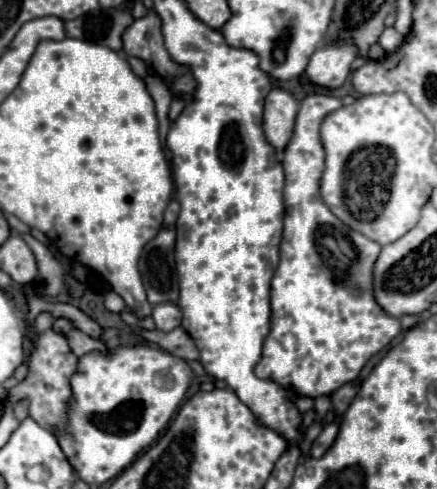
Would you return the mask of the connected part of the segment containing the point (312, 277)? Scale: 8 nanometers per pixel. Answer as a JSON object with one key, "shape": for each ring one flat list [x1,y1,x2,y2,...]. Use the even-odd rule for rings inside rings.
{"shape":[[315,91,309,93,301,101,293,137,281,153,281,163,285,169,285,231,281,241,281,259,271,281,271,331,263,343,263,357,257,363,261,379,269,379,285,389,293,389,297,395,311,399,331,395,341,385,355,381,365,363,401,333,399,319,387,315,371,291,371,267,375,267,381,245,353,229,347,229,345,223,331,213,319,195,319,179,325,169,325,149,321,143,319,127,323,119,339,107,343,107,339,97],[327,267,339,281,347,279,347,269,351,267,351,275,355,275,355,287,359,287,359,291,355,291,351,283,335,283]]}

